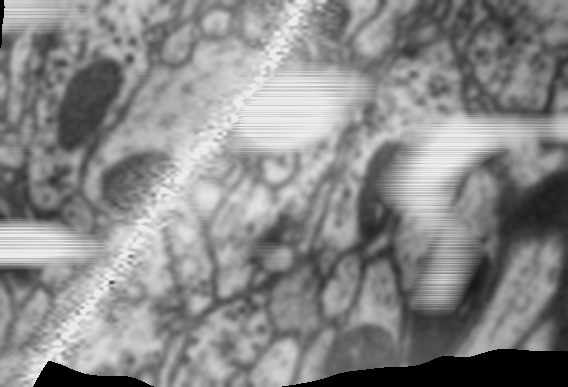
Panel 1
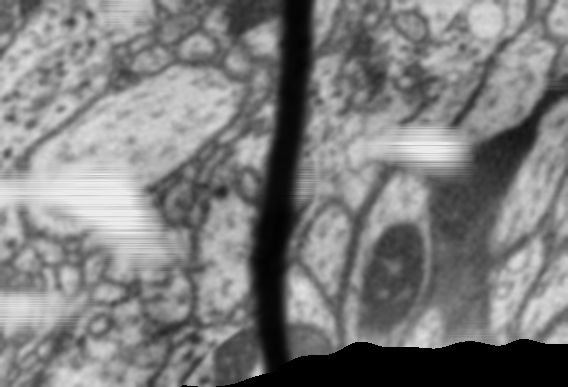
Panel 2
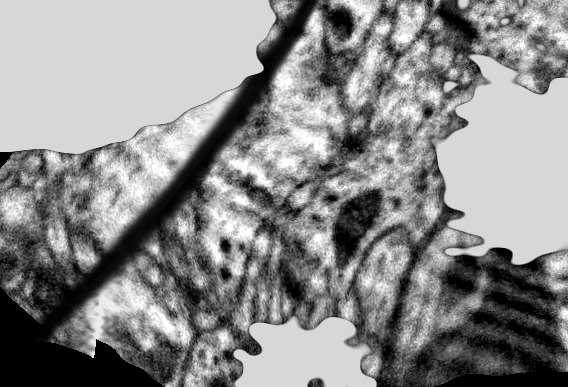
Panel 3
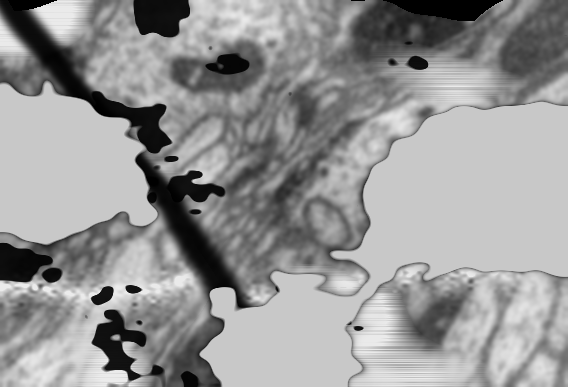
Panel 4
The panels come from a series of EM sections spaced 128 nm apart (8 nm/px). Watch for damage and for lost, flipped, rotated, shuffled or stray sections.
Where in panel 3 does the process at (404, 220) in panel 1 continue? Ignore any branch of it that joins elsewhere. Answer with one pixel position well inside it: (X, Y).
(381, 283)

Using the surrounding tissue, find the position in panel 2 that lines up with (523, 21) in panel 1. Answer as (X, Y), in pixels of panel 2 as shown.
(423, 23)

